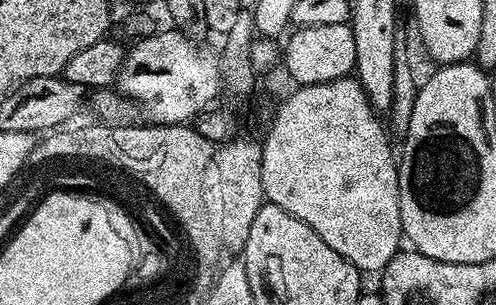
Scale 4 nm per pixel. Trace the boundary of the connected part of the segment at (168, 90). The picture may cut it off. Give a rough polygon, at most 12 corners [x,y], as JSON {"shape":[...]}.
{"shape":[[179,30],[127,49],[120,95],[153,125],[195,121],[217,57]]}

